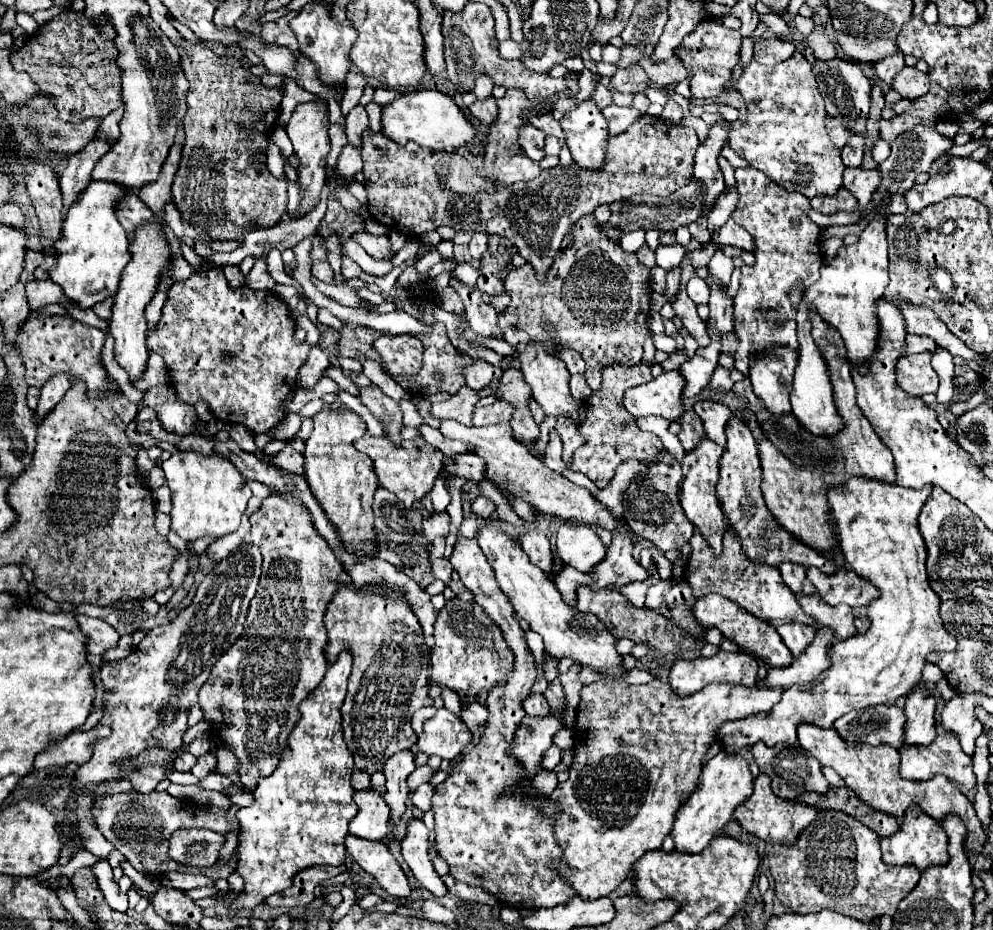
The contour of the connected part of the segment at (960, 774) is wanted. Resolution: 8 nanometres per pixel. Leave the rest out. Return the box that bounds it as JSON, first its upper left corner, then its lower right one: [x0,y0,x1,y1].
[900,733,976,791]

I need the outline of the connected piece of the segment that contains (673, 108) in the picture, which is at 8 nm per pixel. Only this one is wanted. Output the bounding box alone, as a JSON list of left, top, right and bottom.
[660,98,682,124]

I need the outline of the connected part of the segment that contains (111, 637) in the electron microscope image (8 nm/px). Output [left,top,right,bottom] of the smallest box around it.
[76,615,120,655]

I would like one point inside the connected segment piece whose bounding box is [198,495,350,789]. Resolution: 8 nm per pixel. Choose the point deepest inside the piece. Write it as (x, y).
(251, 696)

